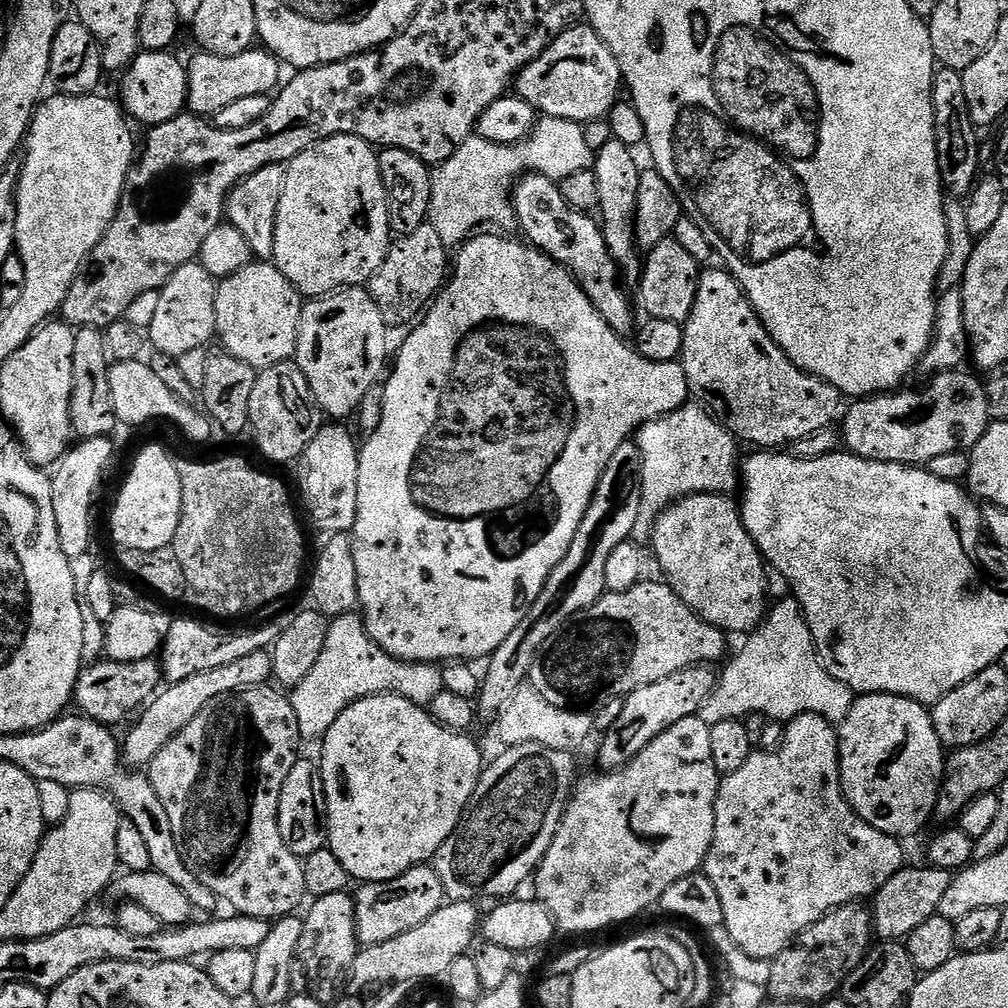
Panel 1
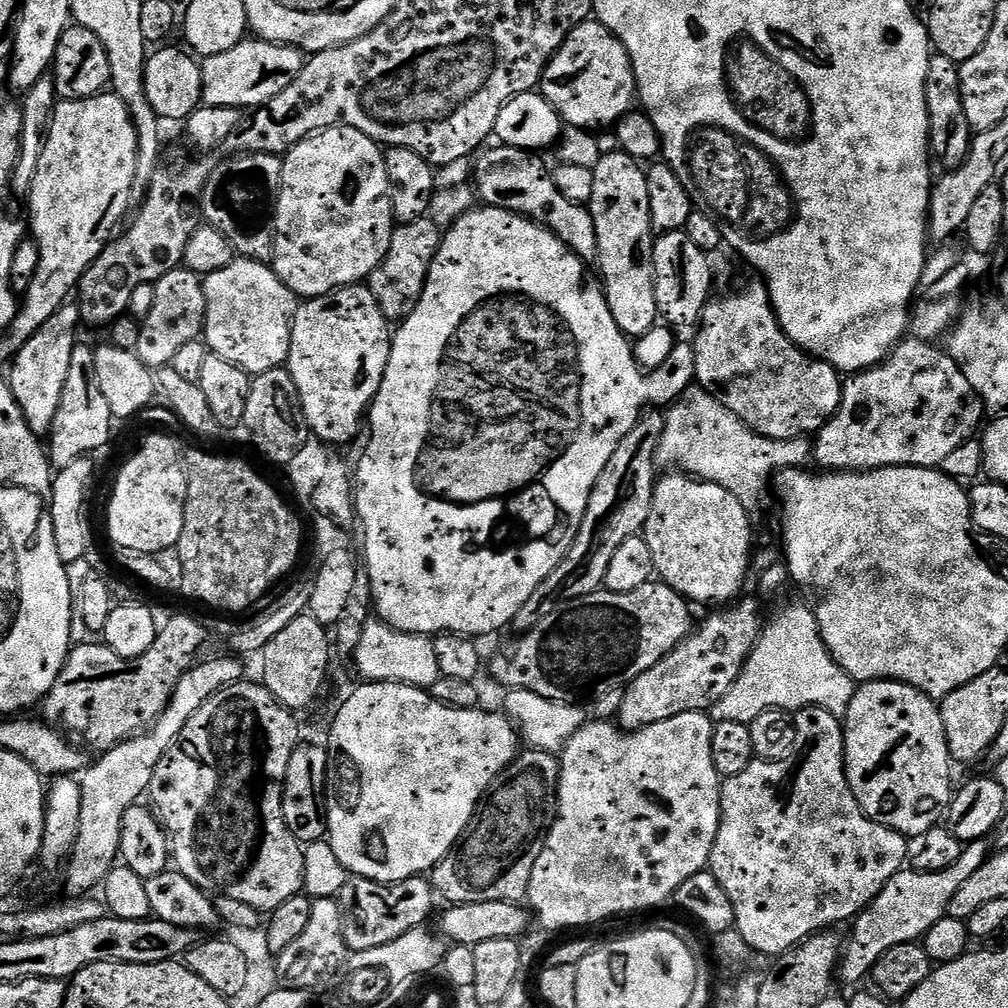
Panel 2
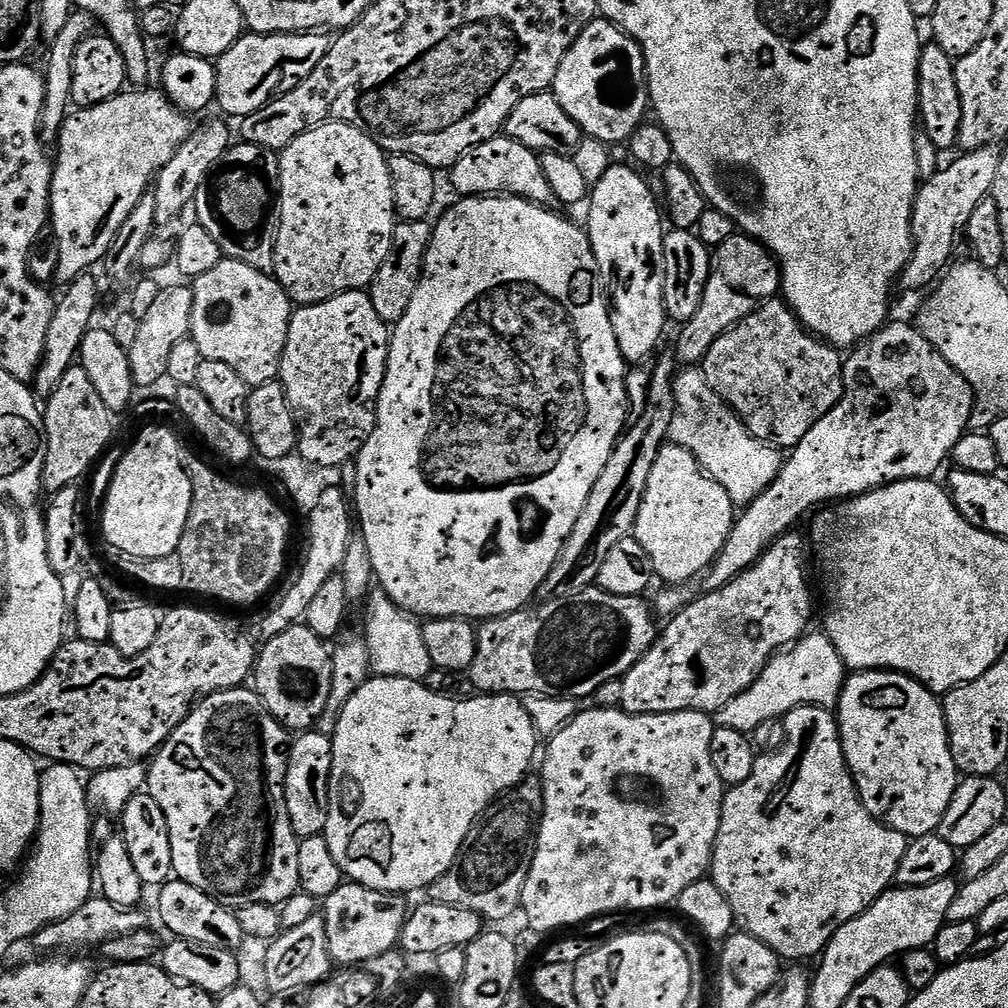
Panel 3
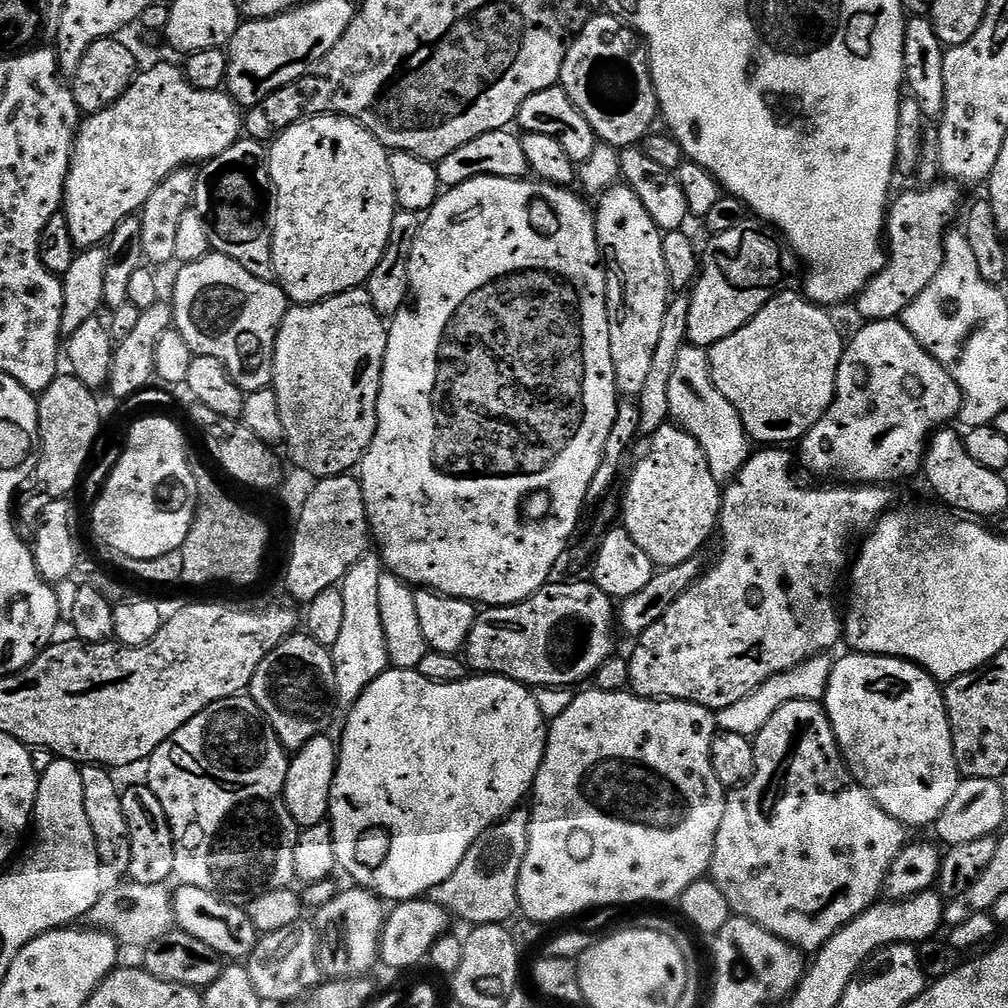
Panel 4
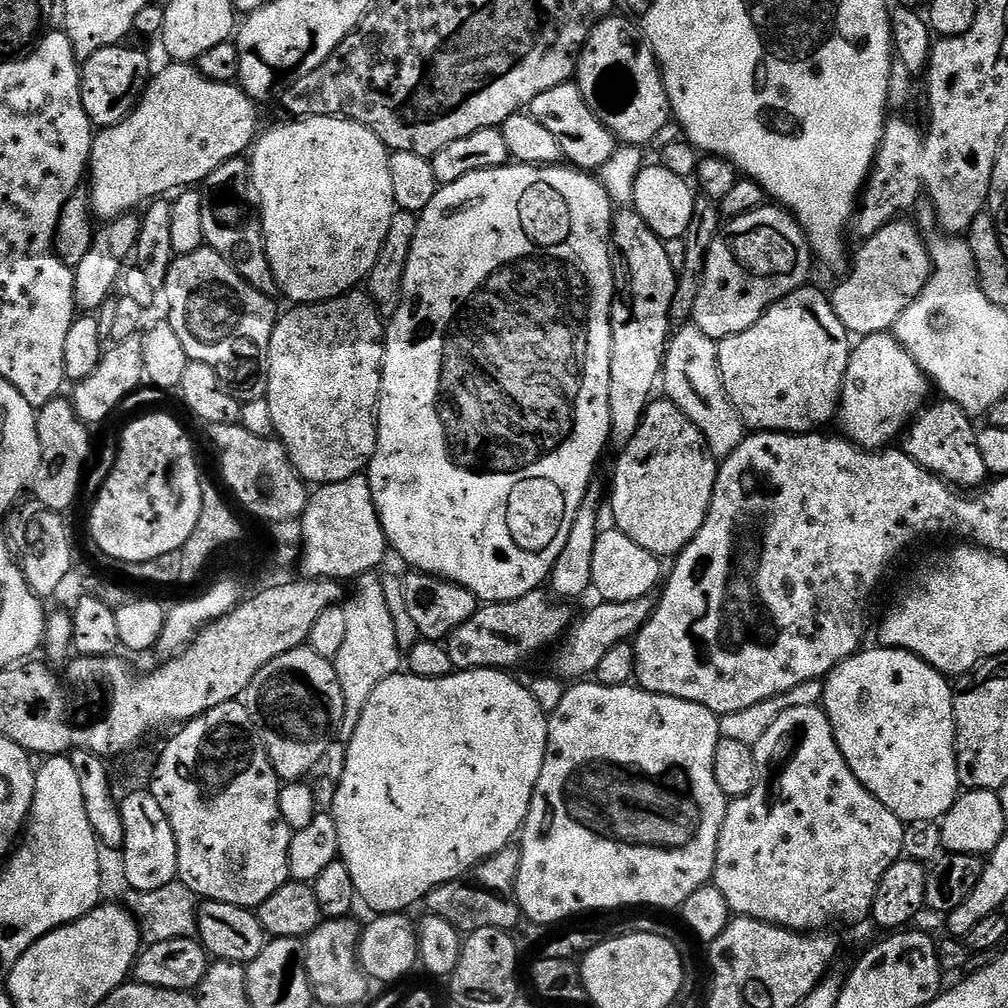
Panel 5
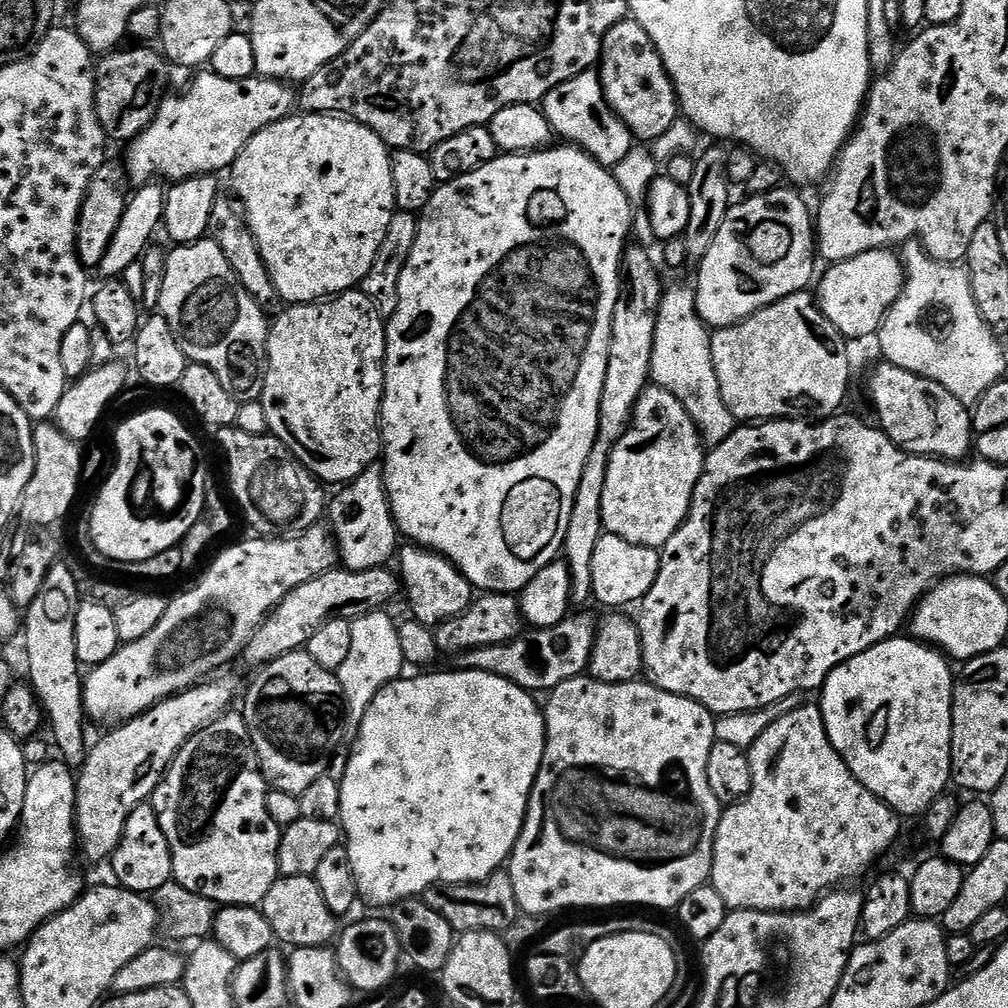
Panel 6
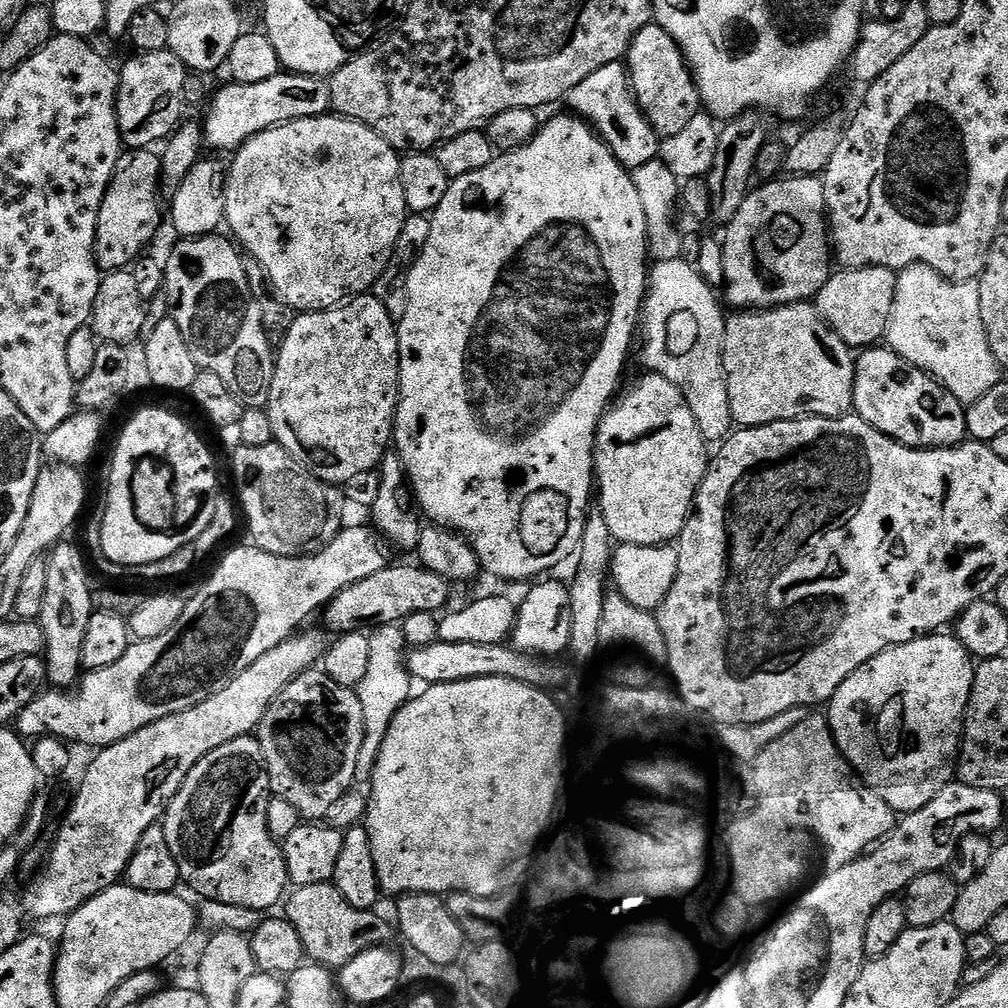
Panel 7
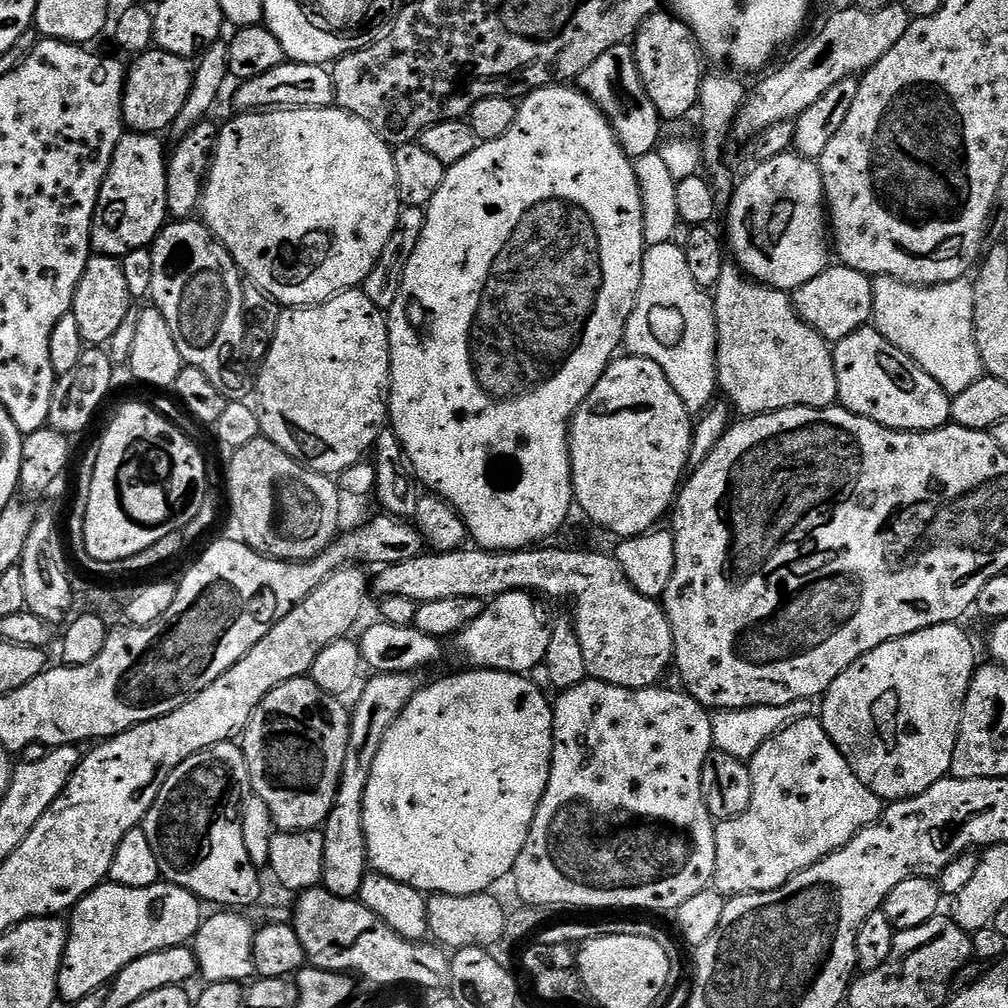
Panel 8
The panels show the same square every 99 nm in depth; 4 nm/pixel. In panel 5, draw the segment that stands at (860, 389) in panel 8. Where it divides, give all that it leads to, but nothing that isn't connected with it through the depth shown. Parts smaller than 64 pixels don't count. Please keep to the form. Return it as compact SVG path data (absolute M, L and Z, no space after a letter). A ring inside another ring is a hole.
M941 399L939 403L929 403L919 413L918 418L911 421L903 437L903 451L907 452L911 460L918 462L918 466L940 477L945 484L950 484L957 490L979 489L989 479L990 474L976 445L977 429L972 428L973 421L957 404L946 399Z

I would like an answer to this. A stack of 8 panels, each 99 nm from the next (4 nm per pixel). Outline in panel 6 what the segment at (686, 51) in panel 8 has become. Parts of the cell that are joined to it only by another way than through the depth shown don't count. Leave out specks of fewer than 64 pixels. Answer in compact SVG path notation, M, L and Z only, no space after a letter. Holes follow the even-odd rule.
M625 18L604 35L600 45L598 71L604 87L604 97L607 98L609 106L618 113L637 141L653 142L662 137L666 130L670 130L676 120L681 119L680 99L676 96L676 88L672 85L671 78L668 77L666 66L650 34L646 34L646 30L642 30L642 26L636 20Z

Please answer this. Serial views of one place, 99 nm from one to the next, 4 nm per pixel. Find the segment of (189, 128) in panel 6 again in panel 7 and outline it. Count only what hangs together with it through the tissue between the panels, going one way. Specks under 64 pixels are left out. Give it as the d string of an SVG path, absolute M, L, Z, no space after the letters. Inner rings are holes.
M281 70L274 78L265 78L262 82L228 82L225 88L217 90L208 108L208 117L202 120L203 143L207 147L209 144L212 148L235 150L267 128L307 116L322 116L329 108L328 85L319 76Z

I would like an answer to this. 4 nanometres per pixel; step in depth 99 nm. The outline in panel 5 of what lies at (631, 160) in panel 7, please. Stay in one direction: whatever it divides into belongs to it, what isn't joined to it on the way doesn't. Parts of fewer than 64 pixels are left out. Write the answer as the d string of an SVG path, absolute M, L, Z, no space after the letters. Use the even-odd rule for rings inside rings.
M575 82L559 84L554 86L554 90L546 90L546 94L538 94L530 106L530 114L542 122L542 126L546 126L546 130L550 130L558 142L562 142L565 161L581 170L600 169L606 162L610 162L617 150L616 137L590 110L579 84Z

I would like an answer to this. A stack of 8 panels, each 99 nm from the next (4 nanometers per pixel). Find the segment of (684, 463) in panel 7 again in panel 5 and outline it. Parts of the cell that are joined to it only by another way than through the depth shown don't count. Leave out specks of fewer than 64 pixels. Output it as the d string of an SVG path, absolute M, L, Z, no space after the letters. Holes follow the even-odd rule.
M656 398L649 403L648 408L644 412L644 418L634 434L634 438L623 448L619 456L620 461L616 464L616 477L612 480L612 496L610 492L610 508L612 504L612 516L616 519L613 520L615 527L619 528L622 534L626 534L626 538L630 538L633 542L638 542L638 546L642 546L642 550L650 550L655 556L661 558L667 558L667 556L675 558L679 556L682 549L696 537L698 530L702 530L702 522L706 522L706 514L714 494L714 482L716 481L718 464L704 443L704 436L689 422L686 414L682 414L682 410L672 400L667 398L659 400L659 398Z

